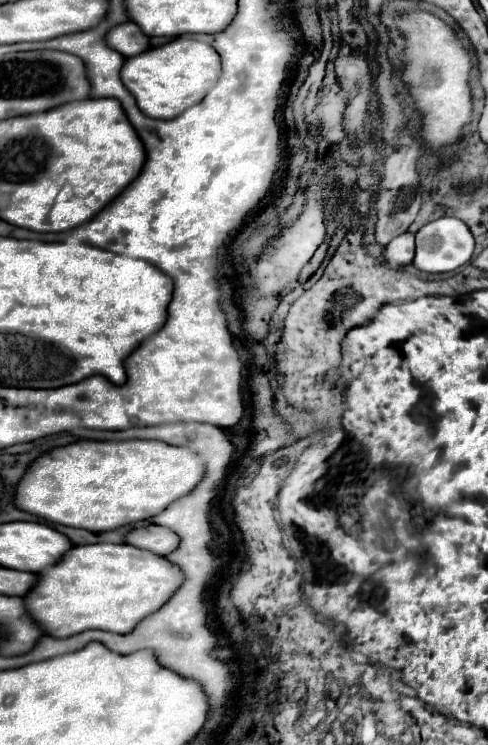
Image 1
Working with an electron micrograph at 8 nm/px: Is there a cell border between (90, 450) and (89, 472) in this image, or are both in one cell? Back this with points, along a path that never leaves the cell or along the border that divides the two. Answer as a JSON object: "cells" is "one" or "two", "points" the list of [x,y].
{"cells":"one","points":[[88,472]]}

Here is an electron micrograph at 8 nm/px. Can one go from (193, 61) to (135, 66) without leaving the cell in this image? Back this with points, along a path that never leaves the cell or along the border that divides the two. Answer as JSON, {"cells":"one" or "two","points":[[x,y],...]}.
{"cells":"one","points":[[155,68]]}

